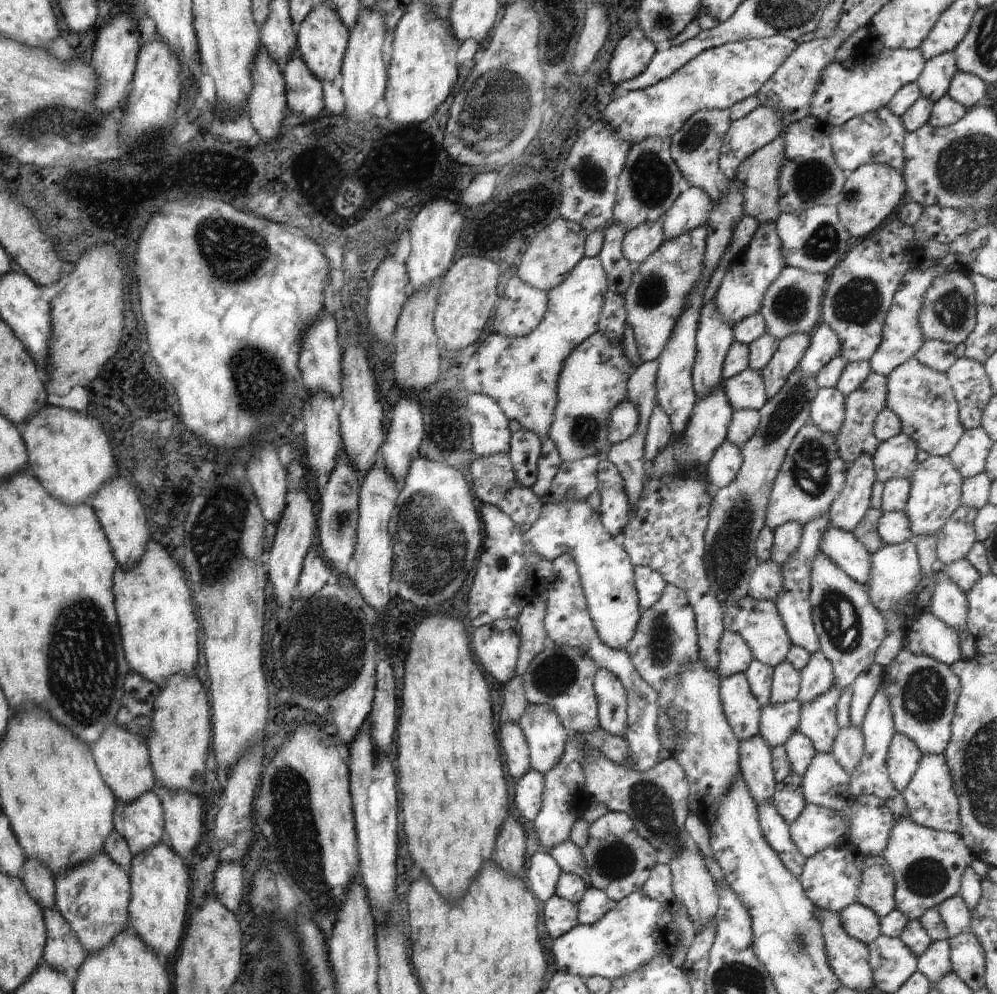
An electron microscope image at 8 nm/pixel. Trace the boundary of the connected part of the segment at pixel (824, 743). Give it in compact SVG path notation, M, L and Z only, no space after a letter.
M833 686L812 702L801 706L798 731L806 735L818 754L830 753L833 749L839 731L836 708L841 693Z

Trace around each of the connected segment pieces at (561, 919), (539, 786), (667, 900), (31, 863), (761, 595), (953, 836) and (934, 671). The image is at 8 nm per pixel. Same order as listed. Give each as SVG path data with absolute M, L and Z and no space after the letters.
M554 895L543 902L540 912L544 916L548 934L553 939L566 934L566 932L579 925L577 904L564 900L559 896Z
M534 769L528 770L522 778L515 780L514 804L524 818L533 822L542 808L544 781L543 774Z
M658 863L650 878L646 880L646 884L641 888L641 890L650 896L650 898L656 900L656 902L661 902L662 906L672 915L676 914L686 914L682 902L674 894L673 891L673 878L670 866Z
M26 858L24 870L22 870L22 883L28 896L40 906L40 909L54 910L56 906L56 885L53 874L40 862Z
M772 559L768 562L760 562L750 578L748 595L758 600L776 602L778 592L782 590L782 584L784 580L781 565L776 564Z
M910 815L894 821L886 850L881 855L886 859L892 874L894 874L896 909L912 920L919 919L927 910L935 908L940 902L962 893L963 875L970 871L970 866L976 859L972 852L968 850L968 846L964 844L959 833L947 833L920 826L910 818Z
M902 649L886 668L884 694L894 721L895 732L910 738L923 755L943 755L952 734L952 718L961 692L960 679L950 666L924 655Z

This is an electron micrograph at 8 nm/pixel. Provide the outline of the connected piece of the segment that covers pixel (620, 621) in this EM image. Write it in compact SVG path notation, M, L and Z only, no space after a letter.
M574 492L554 504L545 504L532 528L523 533L523 543L530 546L534 558L548 562L568 554L578 566L580 582L587 600L592 624L600 640L612 650L625 650L634 635L641 617L636 592L634 569L629 556L604 528L599 512L585 500L574 500Z

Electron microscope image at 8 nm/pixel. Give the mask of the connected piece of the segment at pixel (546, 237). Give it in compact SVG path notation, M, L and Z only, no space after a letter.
M558 216L534 236L519 260L516 276L522 282L526 282L528 286L538 288L542 292L556 288L566 280L566 276L585 256L585 240L588 233L580 224L564 220Z

